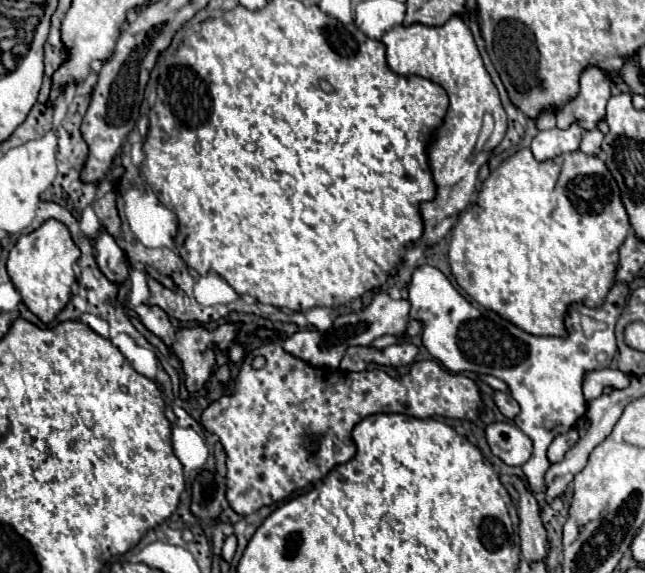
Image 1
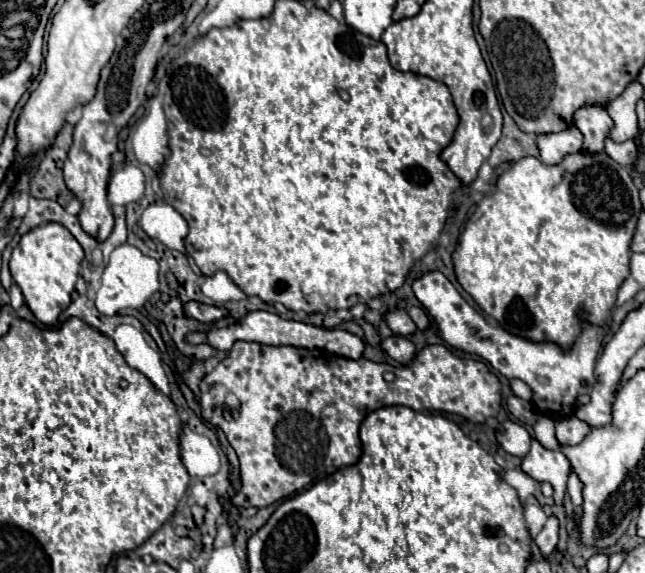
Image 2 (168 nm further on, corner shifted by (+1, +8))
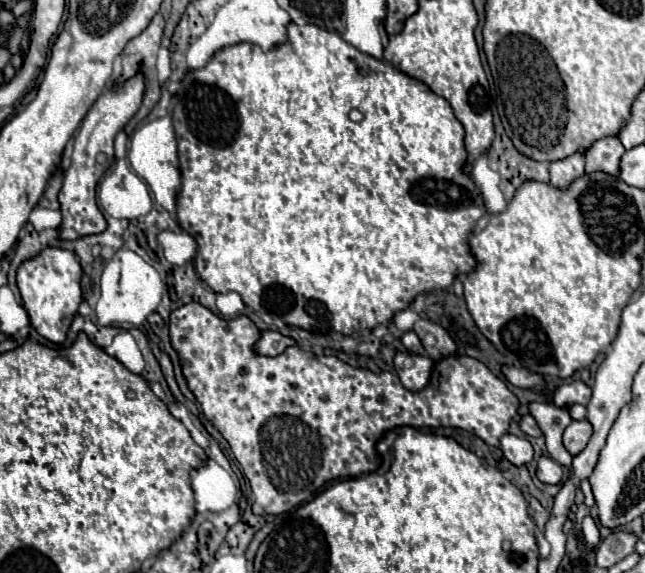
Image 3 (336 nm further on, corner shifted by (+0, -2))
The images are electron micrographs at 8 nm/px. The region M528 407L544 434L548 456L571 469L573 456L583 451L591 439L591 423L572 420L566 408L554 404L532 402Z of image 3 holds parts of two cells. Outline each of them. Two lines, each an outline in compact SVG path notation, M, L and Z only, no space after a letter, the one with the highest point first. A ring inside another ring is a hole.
M532 402L528 407L544 434L548 456L571 469L573 456L565 449L562 441L564 430L572 421L568 410L554 404L538 402Z
M586 419L572 420L565 428L562 441L571 456L579 454L589 443L592 435L591 423Z

